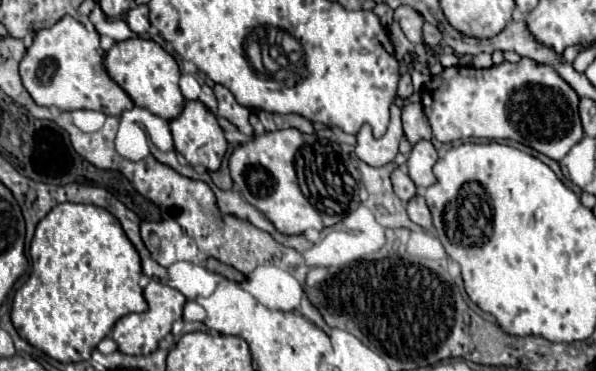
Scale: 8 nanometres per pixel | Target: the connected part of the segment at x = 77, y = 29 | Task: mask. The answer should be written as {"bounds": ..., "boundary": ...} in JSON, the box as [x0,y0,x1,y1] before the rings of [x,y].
{"bounds":[19,16,135,116],"boundary":[[[73,16],[61,18],[55,26],[35,34],[33,46],[27,50],[19,66],[23,86],[39,106],[57,106],[67,112],[85,108],[121,116],[135,104],[129,94],[109,78],[103,66],[103,56],[97,48],[99,46],[91,40],[87,28],[79,20]]]}

